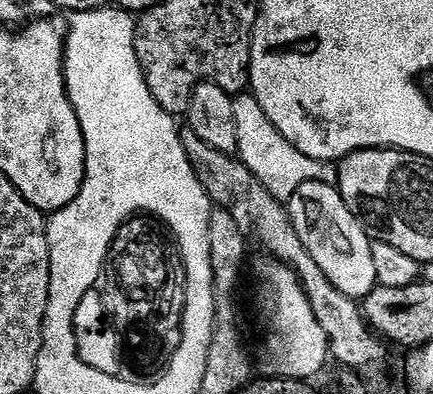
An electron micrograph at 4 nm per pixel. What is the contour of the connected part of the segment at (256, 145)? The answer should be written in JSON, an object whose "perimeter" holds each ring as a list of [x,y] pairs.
{"perimeter":[[[246,91],[236,98],[237,107],[237,126],[239,127],[239,143],[237,153],[239,160],[267,187],[267,191],[272,193],[273,198],[282,203],[287,203],[303,187],[303,183],[318,181],[319,183],[334,184],[337,179],[337,165],[328,161],[316,161],[303,151],[295,151],[283,135],[267,119],[267,111],[259,107],[259,103],[253,98],[252,92]]]}

